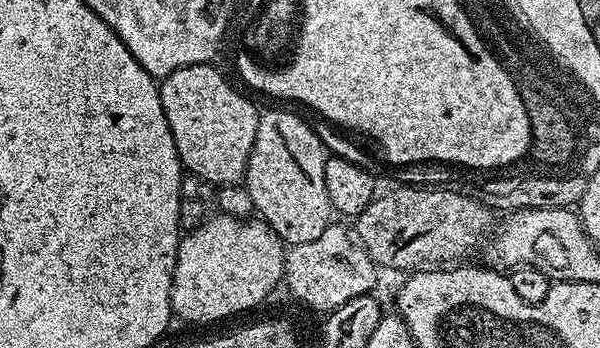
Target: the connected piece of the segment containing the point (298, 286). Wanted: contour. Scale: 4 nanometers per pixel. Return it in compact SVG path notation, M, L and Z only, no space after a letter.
M332 222L327 225L325 230L321 230L321 238L313 238L313 242L301 242L300 244L290 245L285 252L285 285L300 300L303 304L308 304L311 308L316 308L317 311L323 312L322 314L330 314L339 308L345 302L349 302L353 298L358 296L366 296L372 291L371 287L379 280L379 275L381 275L380 269L376 266L374 262L369 258L369 254L363 248L363 245L359 243L354 231L350 227L347 228L343 224L338 224L338 222Z

